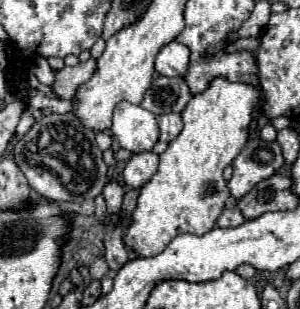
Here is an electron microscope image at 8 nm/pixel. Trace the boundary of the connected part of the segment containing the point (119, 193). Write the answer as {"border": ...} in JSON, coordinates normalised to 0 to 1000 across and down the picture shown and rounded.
{"border":[[[363,583],[343,608],[343,641],[357,654],[357,686],[383,693],[403,680],[403,654],[410,654],[410,628],[417,628],[417,602],[403,602],[383,583]]]}

